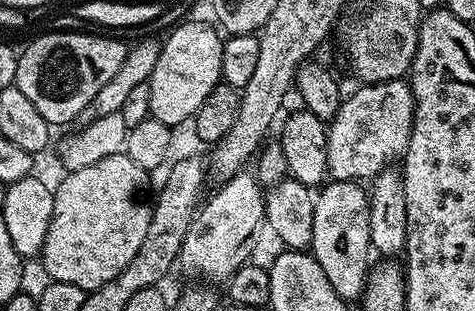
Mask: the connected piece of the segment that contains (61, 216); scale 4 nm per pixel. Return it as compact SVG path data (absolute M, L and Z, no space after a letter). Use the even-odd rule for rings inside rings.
M118 152L93 162L93 166L67 172L64 180L54 185L53 218L41 253L43 268L51 280L70 282L89 293L105 282L113 282L133 262L151 221L152 205L143 197L147 176L133 158Z

